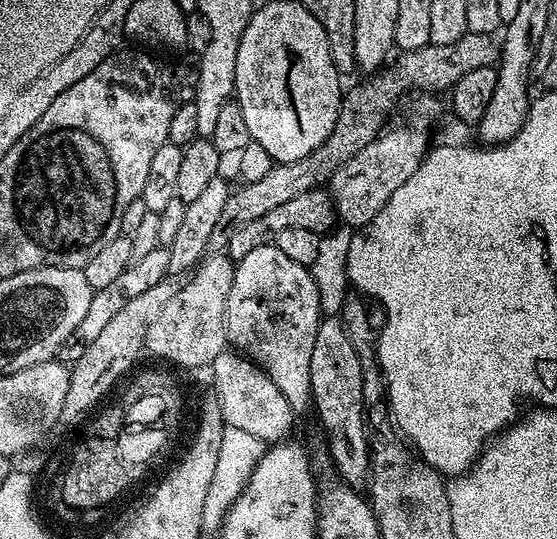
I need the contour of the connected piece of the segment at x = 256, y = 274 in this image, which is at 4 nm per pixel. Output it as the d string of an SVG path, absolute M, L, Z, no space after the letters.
M270 243L255 247L248 255L236 262L231 283L231 295L227 295L225 308L225 336L236 352L255 362L283 391L287 403L291 403L294 414L301 415L311 403L311 351L315 348L315 331L323 319L319 307L319 293L312 272L306 266L287 259L283 251Z

